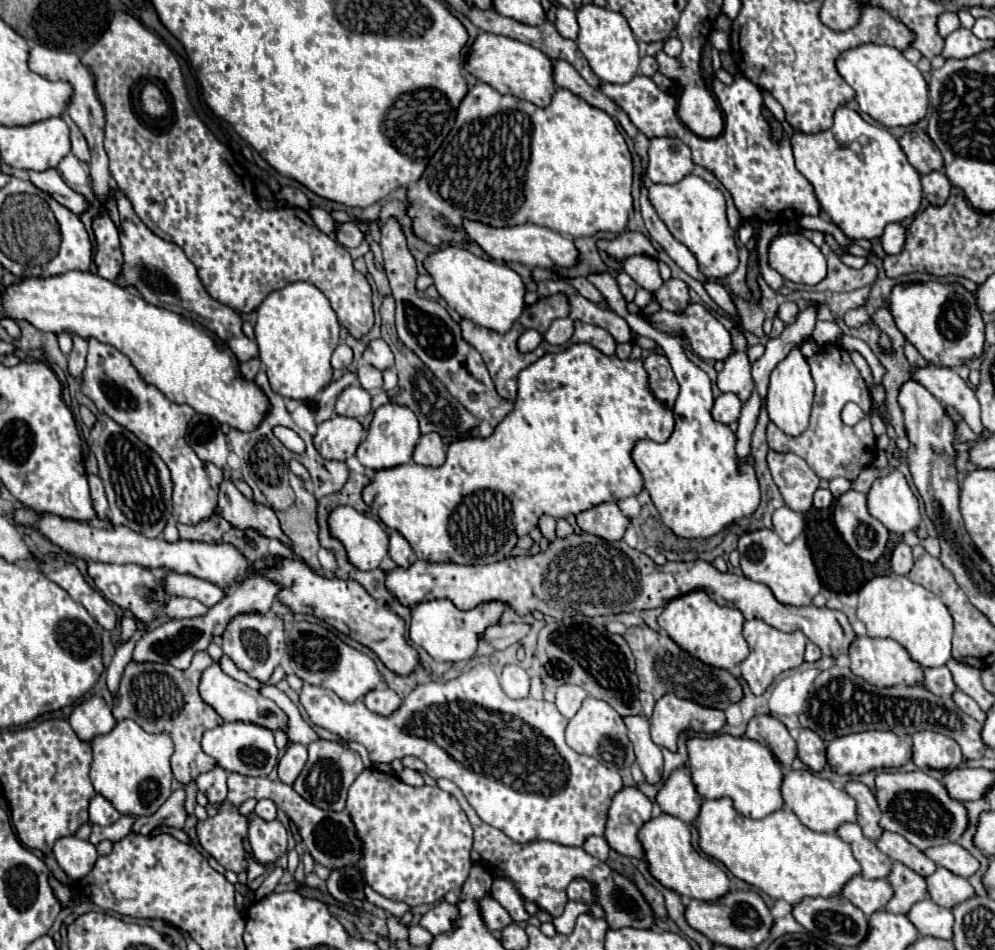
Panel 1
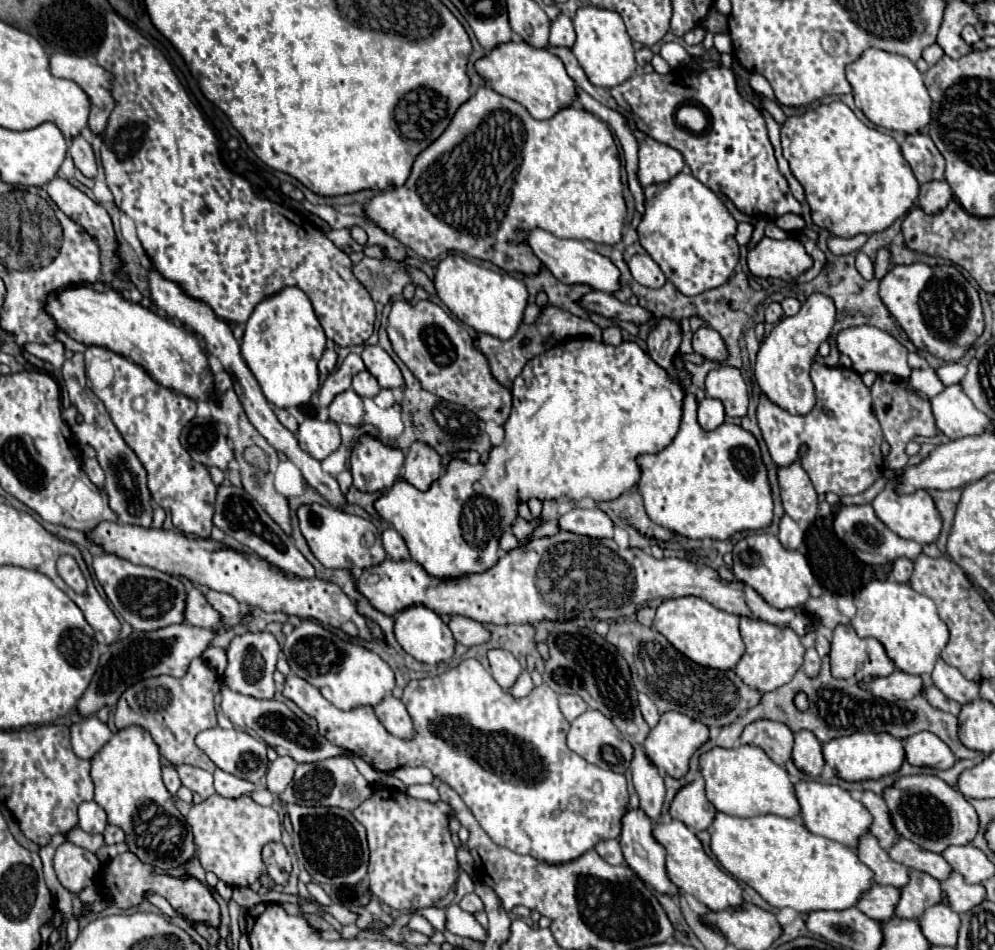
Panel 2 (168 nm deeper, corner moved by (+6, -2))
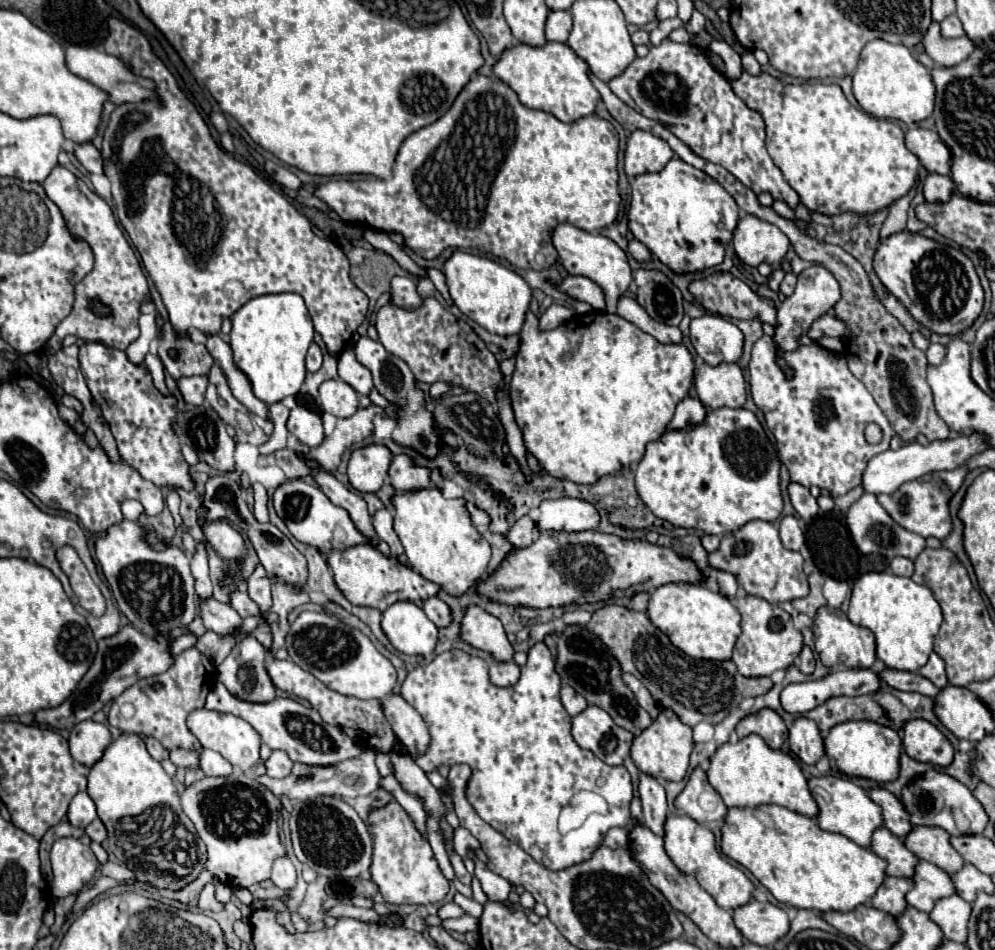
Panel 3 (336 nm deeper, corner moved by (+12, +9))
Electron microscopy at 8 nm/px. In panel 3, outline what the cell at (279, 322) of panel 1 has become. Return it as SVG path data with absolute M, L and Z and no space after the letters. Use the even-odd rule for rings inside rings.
M266 294L248 300L232 316L230 348L234 364L246 374L252 392L264 404L294 396L306 376L304 356L314 338L314 326L304 300L298 294Z

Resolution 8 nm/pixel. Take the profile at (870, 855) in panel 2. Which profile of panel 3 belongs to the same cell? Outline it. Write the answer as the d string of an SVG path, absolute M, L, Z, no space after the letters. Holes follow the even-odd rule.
M878 828L872 836L872 846L870 850L884 858L888 862L886 874L888 876L900 876L900 878L912 878L914 868L920 862L916 854L912 854L906 846L904 840L894 836L888 828Z

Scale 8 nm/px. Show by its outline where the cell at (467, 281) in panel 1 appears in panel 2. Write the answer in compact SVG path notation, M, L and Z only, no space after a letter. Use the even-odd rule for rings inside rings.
M448 255L436 267L434 287L440 301L452 311L452 315L478 333L510 339L522 321L526 307L526 285L508 273L490 271L460 255Z

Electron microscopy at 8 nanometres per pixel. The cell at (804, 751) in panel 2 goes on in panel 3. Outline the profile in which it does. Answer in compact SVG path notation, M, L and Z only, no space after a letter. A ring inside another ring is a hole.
M798 718L788 734L790 750L806 764L816 764L824 756L824 744L818 726L808 718Z

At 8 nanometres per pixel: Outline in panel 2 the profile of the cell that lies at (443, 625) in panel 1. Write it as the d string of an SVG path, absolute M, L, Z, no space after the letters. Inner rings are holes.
M416 605L396 617L394 633L398 643L416 661L438 665L454 657L456 639L448 625L428 607Z

